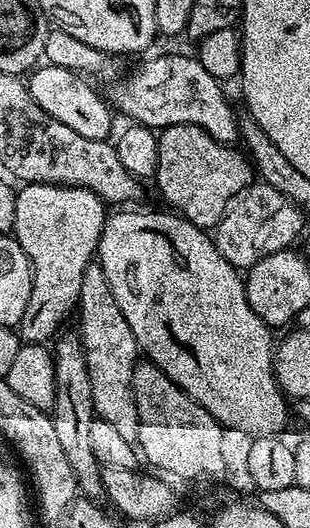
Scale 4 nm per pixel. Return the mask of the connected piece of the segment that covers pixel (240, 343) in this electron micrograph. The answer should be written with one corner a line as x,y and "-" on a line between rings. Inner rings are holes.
122,208
119,214
111,213
106,221
102,223
100,240
98,241
98,253
96,255
97,265
101,266
104,272
104,280
108,280
108,288
112,288
112,296
116,296
116,305
120,307
120,312
124,315
124,320
128,320
128,328
132,328
132,336
136,336
136,344
139,351
149,361
154,363
168,380
172,380
188,395
200,408
204,408
210,413
223,428
230,426
234,430
239,430
242,434
249,436
274,436
286,426
286,405
288,399
278,386
278,381
274,375
274,352
276,349
276,338
273,338
271,327
266,325
256,312
248,304
246,295
246,284
239,267
228,264
224,256
216,248
213,237
207,231
201,230
196,224
192,224
187,218
182,217
177,212
165,212
157,214
154,210
134,210
138,208

